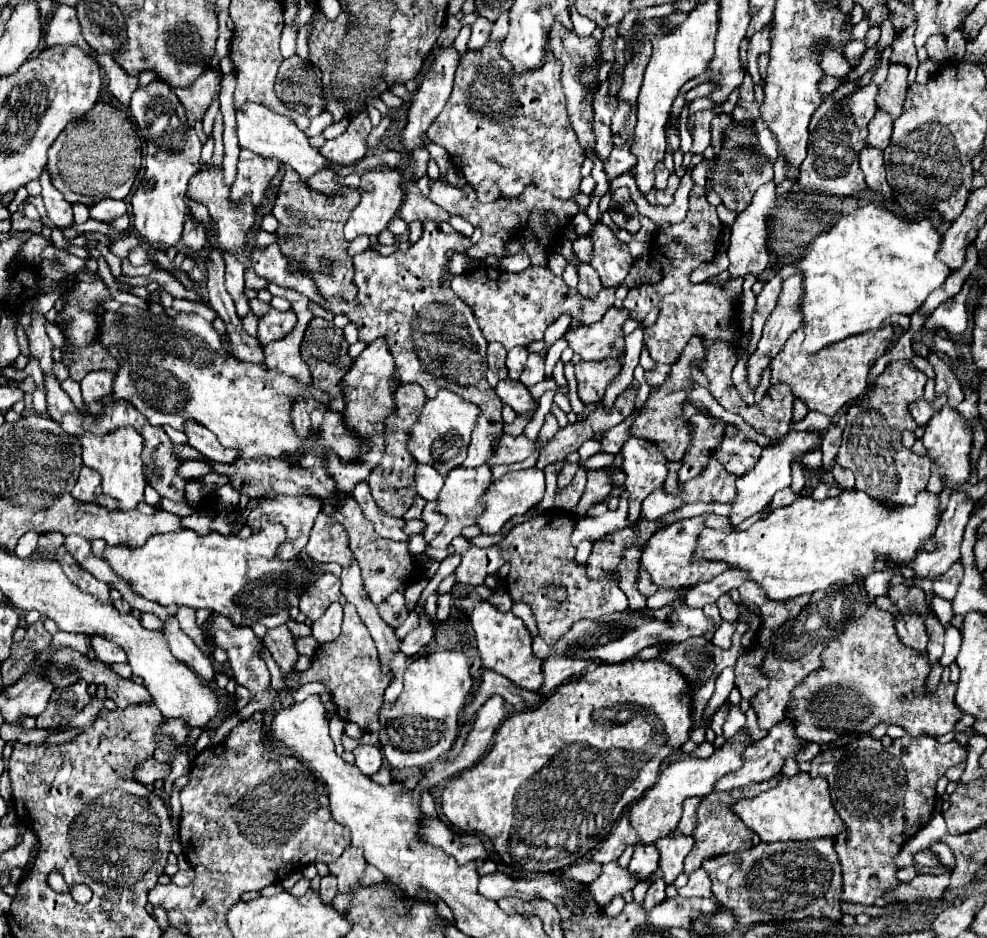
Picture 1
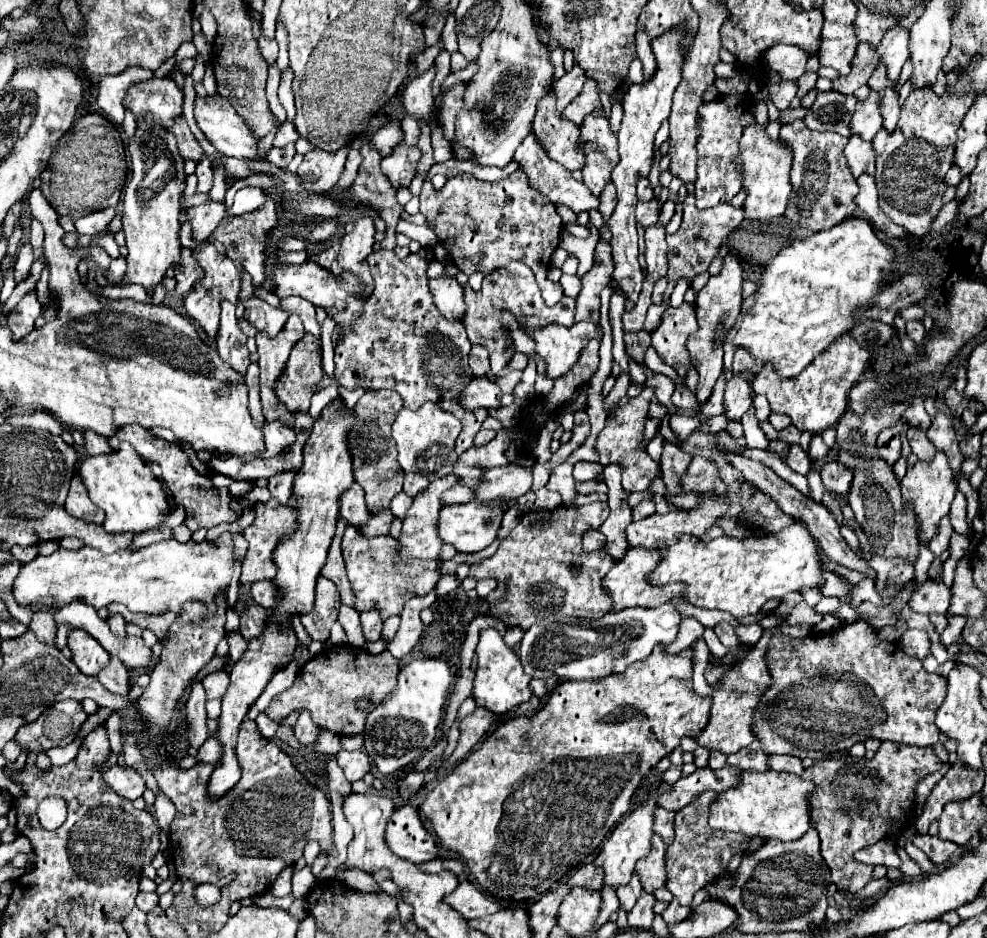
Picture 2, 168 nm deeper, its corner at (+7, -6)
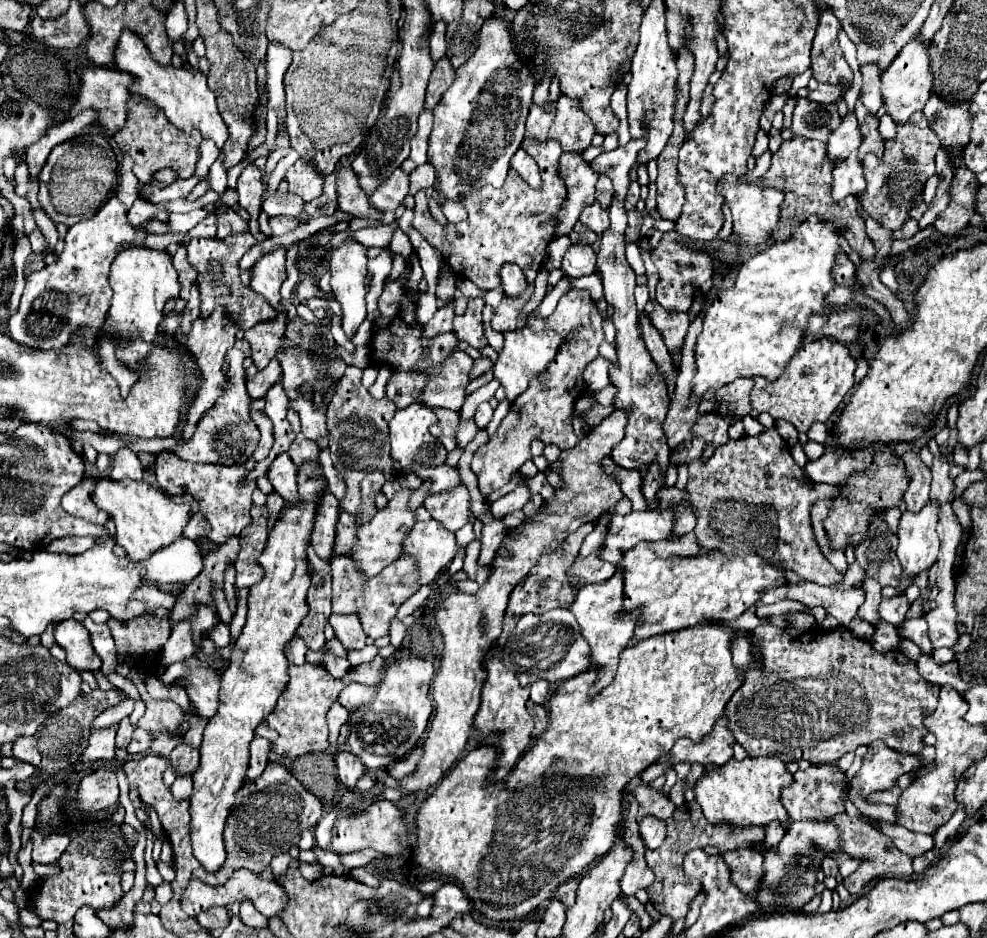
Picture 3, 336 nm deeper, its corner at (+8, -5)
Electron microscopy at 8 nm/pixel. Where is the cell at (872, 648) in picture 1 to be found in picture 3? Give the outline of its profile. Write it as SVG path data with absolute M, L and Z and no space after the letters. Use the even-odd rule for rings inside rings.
M759 626L759 628L755 628L755 632L753 632L751 638L737 638L731 648L733 648L731 652L733 652L733 662L735 662L735 666L739 666L739 670L745 672L745 682L743 682L743 686L731 696L731 700L727 702L727 706L725 706L725 718L727 718L727 722L729 722L729 730L733 730L735 742L741 744L749 756L777 756L777 758L781 758L783 762L809 760L811 764L833 764L833 762L837 762L843 754L853 752L857 746L867 746L867 744L871 744L873 740L883 740L889 748L897 750L899 754L917 754L917 752L923 748L923 742L921 742L921 740L923 740L923 736L927 734L927 730L925 730L925 726L923 726L923 718L929 716L929 714L937 708L939 686L931 686L929 682L925 682L925 680L919 676L915 662L913 662L913 660L907 660L899 650L881 654L881 652L873 650L871 642L853 636L853 634L851 634L847 628L843 628L843 626L837 626L837 628L833 628L833 630L811 630L811 632L805 632L803 636L799 636L797 640L791 640L783 628ZM751 644L757 644L759 648L763 648L763 666L755 666L753 656L751 656L751 652L749 652L749 646L751 646ZM895 730L899 730L901 736L893 736Z

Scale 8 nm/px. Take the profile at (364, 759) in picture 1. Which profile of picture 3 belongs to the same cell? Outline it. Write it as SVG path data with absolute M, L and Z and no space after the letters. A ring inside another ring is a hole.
M339 752L337 758L335 758L335 762L337 762L337 774L339 774L341 784L345 788L353 790L355 784L357 784L357 780L365 774L363 762L357 756L353 756L351 752Z

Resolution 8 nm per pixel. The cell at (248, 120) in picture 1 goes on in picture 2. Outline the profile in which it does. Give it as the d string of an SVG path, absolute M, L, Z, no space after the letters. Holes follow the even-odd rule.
M220 95L208 97L208 99L200 99L196 97L196 105L194 105L194 115L198 121L198 127L204 131L204 135L210 139L210 143L226 157L236 157L244 163L252 163L252 161L268 161L264 153L260 153L258 149L258 137L250 135L250 127L246 127L246 123L242 123L242 117L234 111L234 107L228 103L228 99L222 99Z

